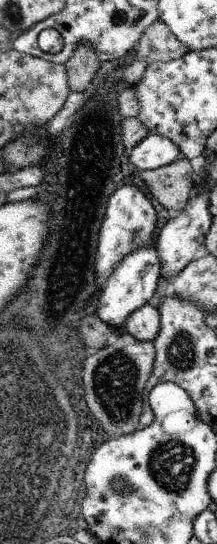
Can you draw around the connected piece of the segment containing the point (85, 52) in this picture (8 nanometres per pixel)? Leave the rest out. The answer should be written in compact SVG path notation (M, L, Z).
M80 43L72 57L64 63L70 92L86 92L101 67L96 51L88 43Z

